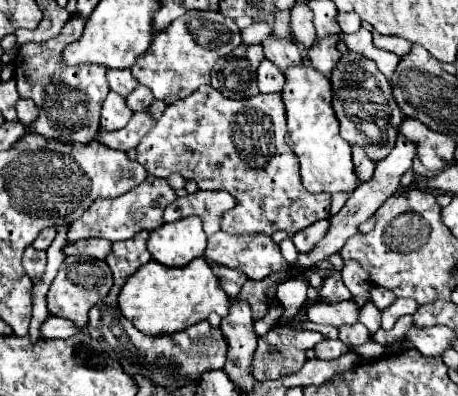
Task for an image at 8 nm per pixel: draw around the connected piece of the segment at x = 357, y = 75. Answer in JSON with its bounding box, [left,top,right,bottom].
[330,59,402,161]

